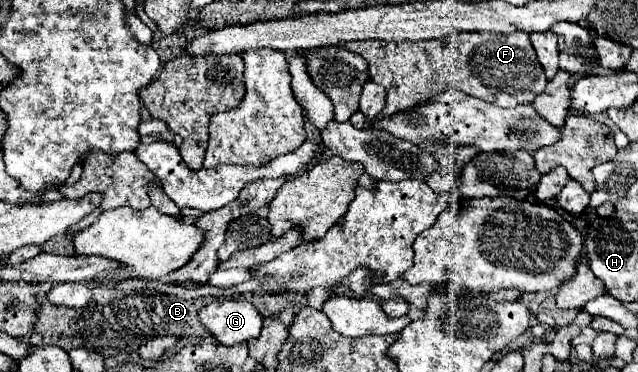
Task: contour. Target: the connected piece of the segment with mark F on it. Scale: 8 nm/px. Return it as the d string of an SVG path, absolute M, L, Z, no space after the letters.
M464 32L458 36L420 42L356 40L346 42L344 46L366 58L370 80L386 88L386 106L374 120L422 106L422 102L432 100L448 88L462 90L468 96L492 102L500 108L512 108L532 102L548 82L530 44L530 34L524 32Z

